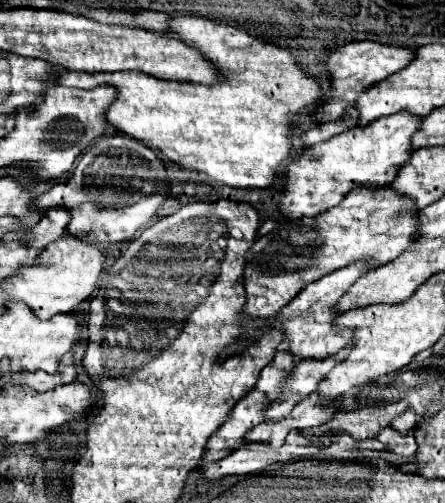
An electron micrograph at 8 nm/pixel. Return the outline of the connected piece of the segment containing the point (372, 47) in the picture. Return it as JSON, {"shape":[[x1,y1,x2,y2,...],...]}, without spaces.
{"shape":[[356,40,346,46,336,48,326,62,334,90,324,100,324,104,316,110,318,120,330,122,330,120,338,120,340,116,344,116,346,110,354,106,356,96,360,96,360,92,364,92,364,88,370,88,378,80,384,80,384,78,392,76,392,72,398,72,400,68,404,68,404,64,408,64,408,60,412,60,414,50,416,48,402,48,402,46,380,44,380,42,372,42,372,40,360,40,360,42]]}

